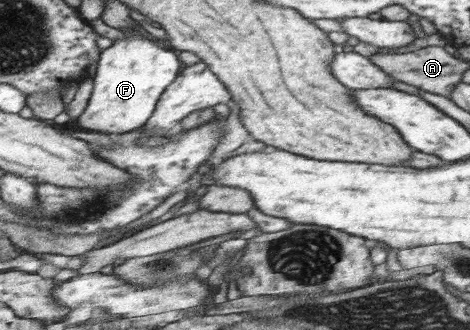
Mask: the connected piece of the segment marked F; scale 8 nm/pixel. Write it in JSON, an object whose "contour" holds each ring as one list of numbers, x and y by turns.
{"contour":[[124,30,126,37,103,51,98,64,93,94,85,112,78,118,85,131,125,134,147,126,166,91,185,69,174,48,145,31]]}

